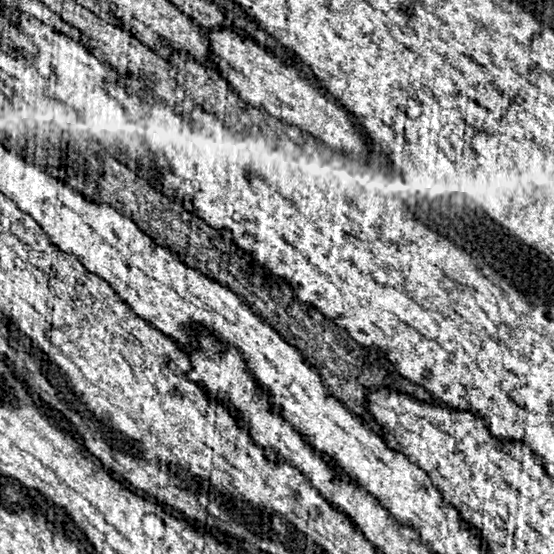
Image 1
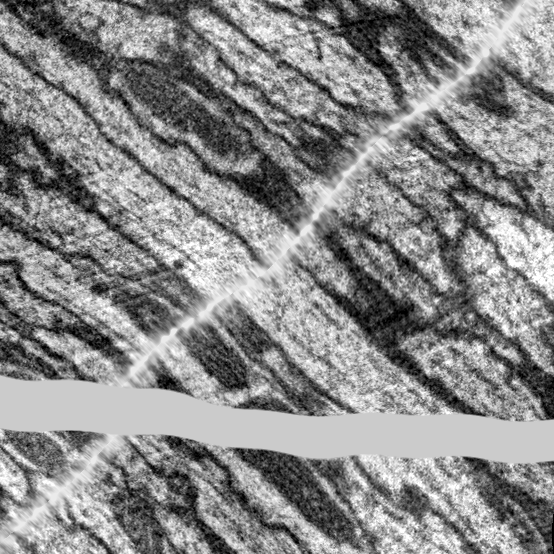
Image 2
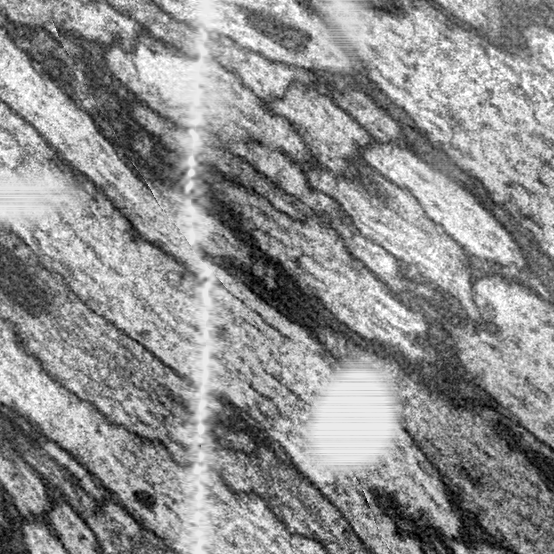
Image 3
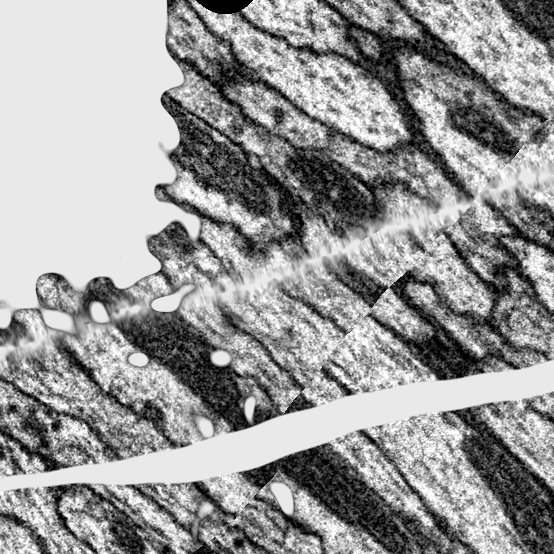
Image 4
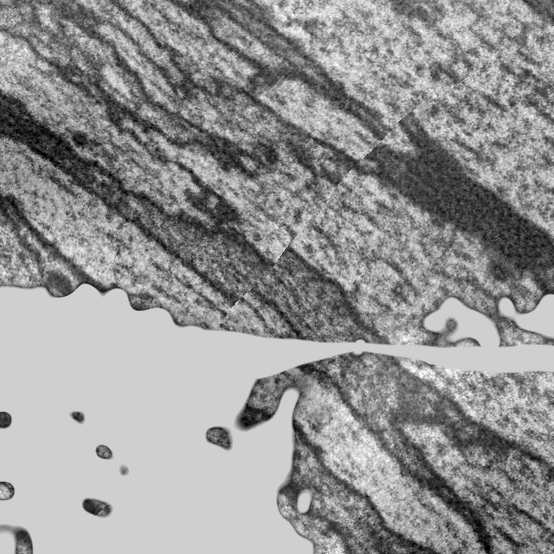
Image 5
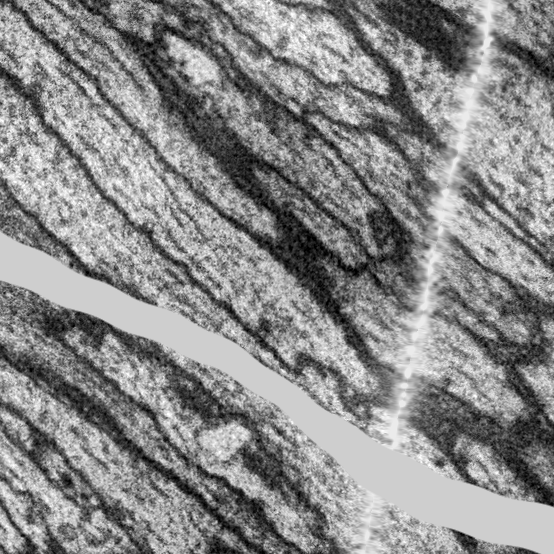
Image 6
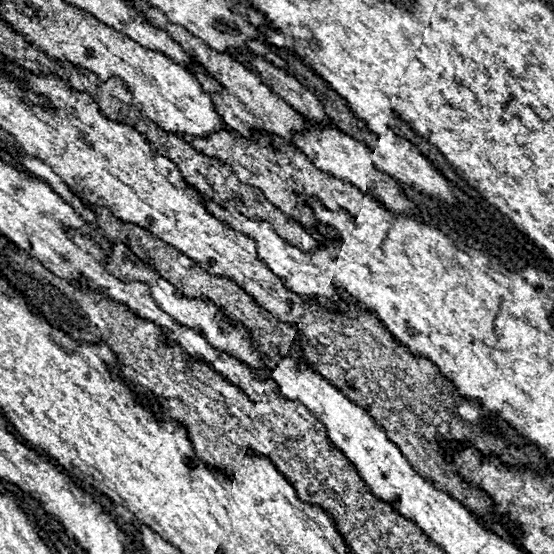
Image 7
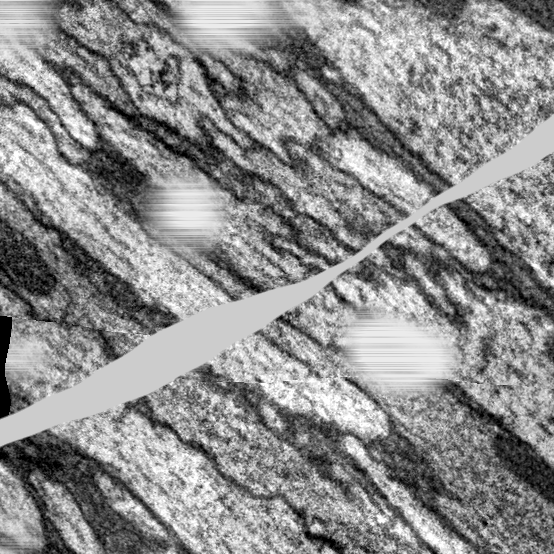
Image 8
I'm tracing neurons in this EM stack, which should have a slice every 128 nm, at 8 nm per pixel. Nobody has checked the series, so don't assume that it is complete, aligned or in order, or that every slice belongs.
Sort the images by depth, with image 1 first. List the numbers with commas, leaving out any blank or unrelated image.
1, 5, 7, 8, 3, 6, 2, 4

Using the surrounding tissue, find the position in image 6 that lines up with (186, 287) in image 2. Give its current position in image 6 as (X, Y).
(196, 296)

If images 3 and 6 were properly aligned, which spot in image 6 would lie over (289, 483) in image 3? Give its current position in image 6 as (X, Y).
(270, 504)

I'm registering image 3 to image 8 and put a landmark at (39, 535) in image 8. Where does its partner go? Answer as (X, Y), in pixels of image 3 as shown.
(30, 552)

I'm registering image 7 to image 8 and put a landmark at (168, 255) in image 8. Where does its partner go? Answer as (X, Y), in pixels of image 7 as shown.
(183, 283)

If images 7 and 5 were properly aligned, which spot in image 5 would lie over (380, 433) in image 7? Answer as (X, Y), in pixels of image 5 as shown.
(383, 454)

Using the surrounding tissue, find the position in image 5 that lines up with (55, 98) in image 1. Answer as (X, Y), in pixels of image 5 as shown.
(56, 85)

